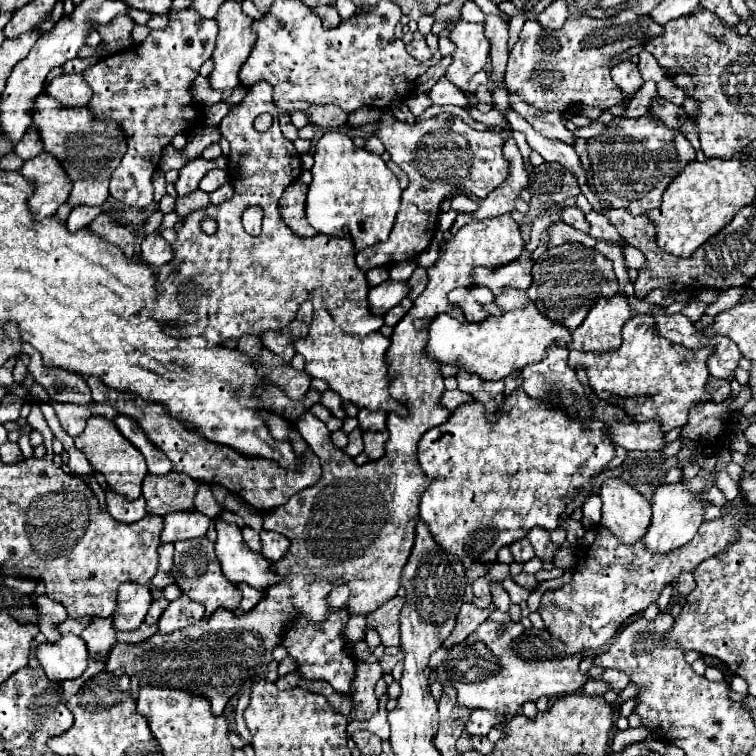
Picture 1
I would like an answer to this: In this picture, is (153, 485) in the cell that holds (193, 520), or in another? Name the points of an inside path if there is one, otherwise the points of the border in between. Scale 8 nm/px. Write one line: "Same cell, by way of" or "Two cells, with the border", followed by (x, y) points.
Two cells, with the border (163, 517), (166, 516), (166, 514), (176, 513), (177, 511), (195, 509)

